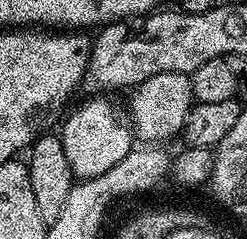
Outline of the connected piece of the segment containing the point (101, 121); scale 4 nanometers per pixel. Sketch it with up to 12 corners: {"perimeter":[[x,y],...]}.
{"perimeter":[[88,97],[58,131],[77,180],[134,148],[108,97]]}

